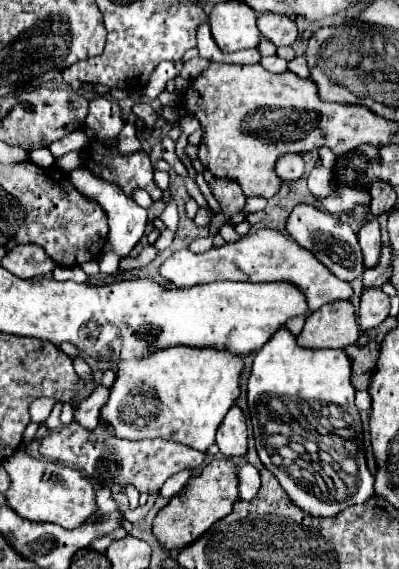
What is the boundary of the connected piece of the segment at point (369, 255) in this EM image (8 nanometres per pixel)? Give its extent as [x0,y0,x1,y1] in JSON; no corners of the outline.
[359,221,381,269]

